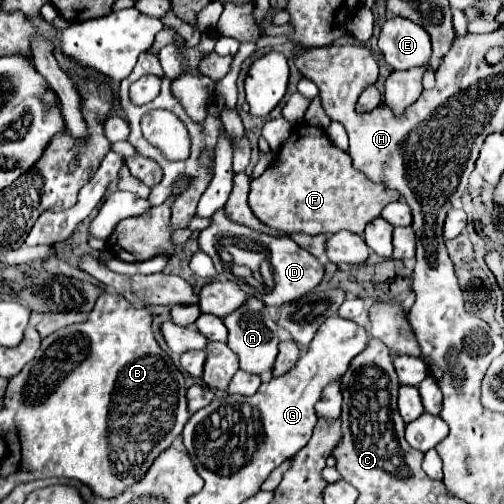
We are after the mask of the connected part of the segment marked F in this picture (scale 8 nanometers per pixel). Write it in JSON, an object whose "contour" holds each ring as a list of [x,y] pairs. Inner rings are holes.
{"contour":[[[298,124],[276,154],[276,160],[260,178],[252,180],[248,204],[254,216],[278,230],[280,236],[294,232],[334,234],[340,230],[362,234],[366,224],[378,218],[382,208],[398,198],[400,194],[396,190],[376,184],[356,170],[350,156],[336,148],[324,130]]]}

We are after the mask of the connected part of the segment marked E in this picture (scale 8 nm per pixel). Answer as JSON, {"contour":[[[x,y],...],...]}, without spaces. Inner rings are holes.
{"contour":[[[392,16],[380,30],[378,46],[384,60],[394,70],[410,70],[416,66],[426,66],[430,62],[430,36],[424,28],[412,20]]]}

